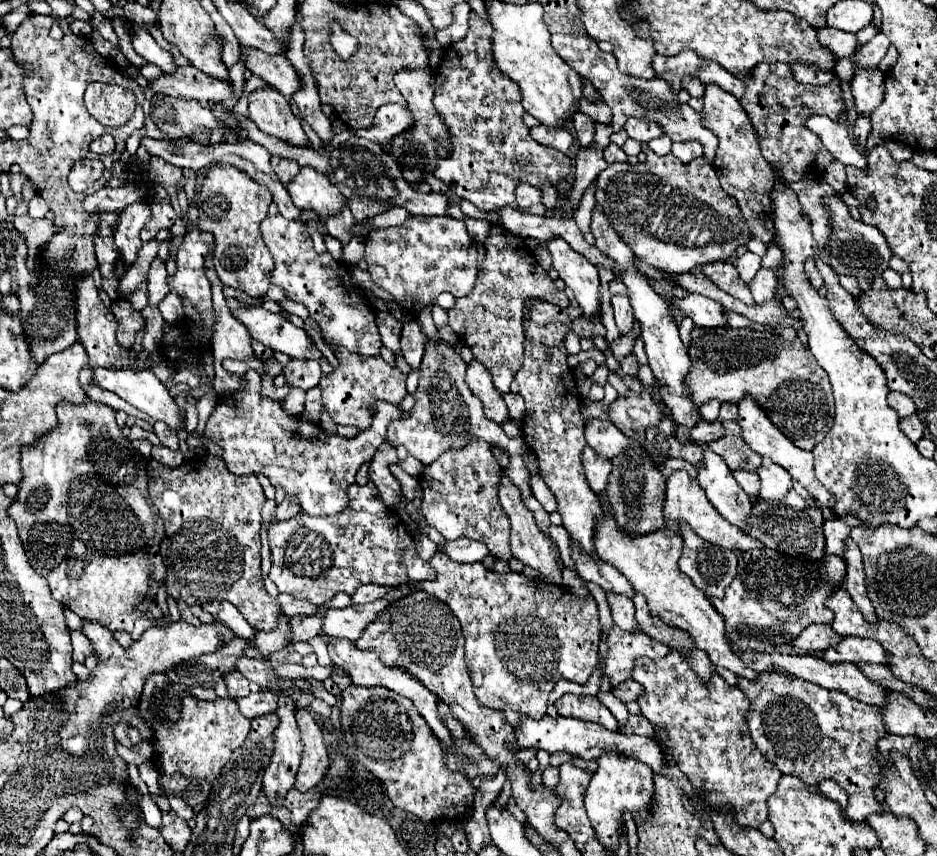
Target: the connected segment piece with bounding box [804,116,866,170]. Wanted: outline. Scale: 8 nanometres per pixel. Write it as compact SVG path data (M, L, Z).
M812 116L804 122L804 126L822 140L834 160L842 162L844 166L856 166L860 170L866 166L866 156L852 146L846 124L838 124L828 116Z

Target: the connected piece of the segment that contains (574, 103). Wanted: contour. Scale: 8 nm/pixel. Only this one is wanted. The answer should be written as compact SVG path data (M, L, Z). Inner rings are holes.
M486 2L486 14L494 28L492 54L496 70L520 86L522 104L528 114L546 126L562 128L578 108L578 100L582 98L582 82L580 74L572 70L552 48L550 32L542 20L542 6L534 2L520 6Z

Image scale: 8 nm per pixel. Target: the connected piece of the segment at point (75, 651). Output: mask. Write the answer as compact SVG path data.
M70 630L70 638L72 638L72 658L74 658L74 662L84 662L92 654L92 646L90 646L88 638L84 638L84 634L80 630Z

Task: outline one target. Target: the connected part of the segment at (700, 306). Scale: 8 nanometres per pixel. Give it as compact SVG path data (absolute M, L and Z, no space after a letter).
M688 292L688 298L684 298L684 302L676 302L676 308L692 318L698 328L722 328L728 324L724 306L720 302L694 292Z

